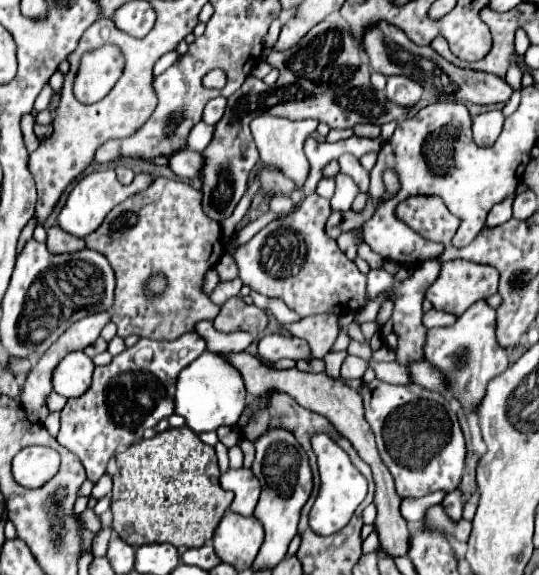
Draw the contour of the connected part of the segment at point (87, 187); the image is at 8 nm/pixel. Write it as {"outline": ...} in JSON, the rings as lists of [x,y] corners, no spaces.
{"outline":[[[104,169],[104,171],[92,171],[88,175],[84,175],[70,191],[60,215],[58,215],[58,225],[62,225],[62,229],[74,237],[86,237],[90,235],[94,229],[98,229],[98,225],[104,221],[106,213],[122,203],[124,199],[128,199],[130,195],[143,191],[152,183],[153,176],[147,173],[140,173],[130,185],[120,185],[116,179],[114,169]]]}

